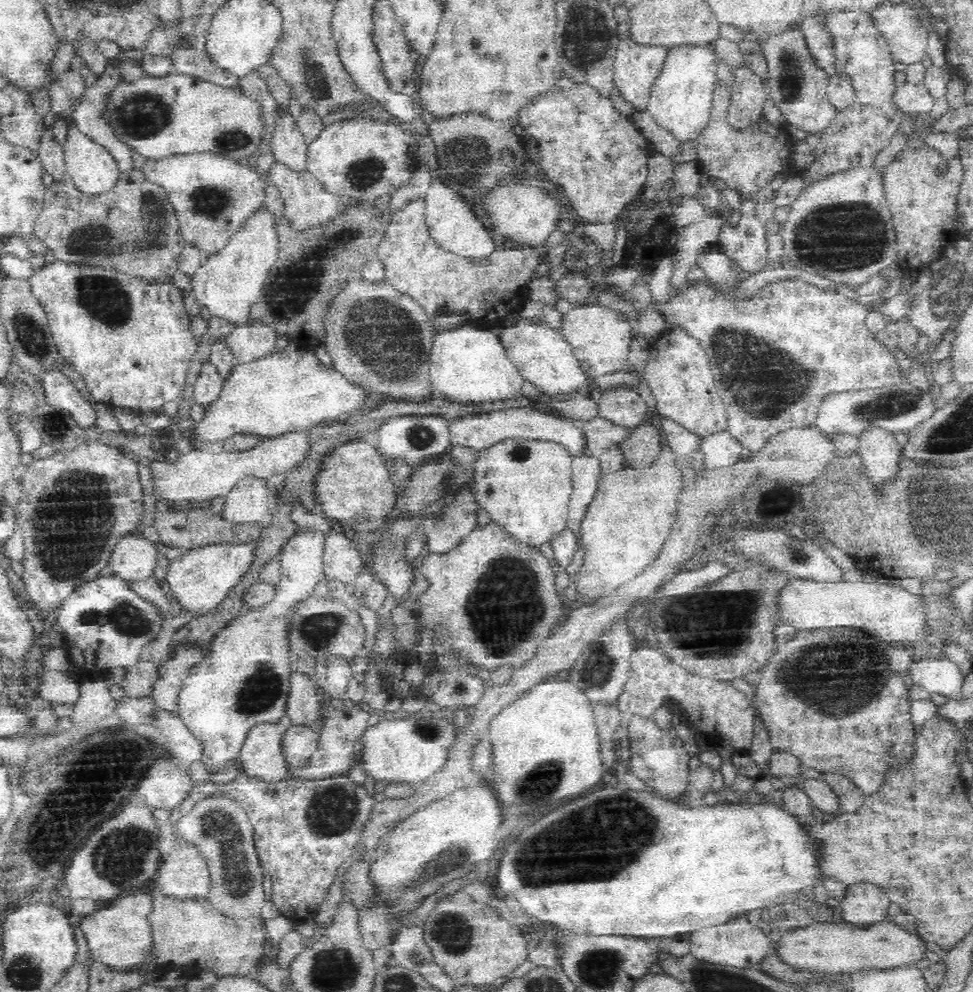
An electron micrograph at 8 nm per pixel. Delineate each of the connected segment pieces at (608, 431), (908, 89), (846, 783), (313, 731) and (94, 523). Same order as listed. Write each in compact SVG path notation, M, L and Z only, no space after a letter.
M601 415L581 422L580 426L585 431L589 443L586 456L599 456L613 444L620 445L628 438L631 430L628 426L616 424Z
M925 82L920 84L907 83L897 88L894 94L896 103L906 114L927 116L932 110L936 98L931 94L930 88Z
M821 771L820 778L832 787L832 790L839 798L839 808L843 812L852 812L860 808L865 797L864 790L860 789L860 786L852 779L840 774L838 771Z
M290 726L284 733L282 752L289 768L301 767L316 750L319 730L313 726Z
M98 441L82 442L68 450L56 451L51 455L44 456L44 458L35 458L32 464L28 464L28 470L26 470L25 475L21 478L23 494L17 504L18 510L20 510L18 527L21 529L24 543L21 561L24 570L22 570L21 579L24 588L23 594L26 594L28 606L33 607L35 610L40 610L40 612L46 612L46 614L56 611L72 594L76 586L88 579L98 577L100 571L108 566L110 553L116 541L124 535L131 534L141 522L142 508L144 508L144 492L138 476L140 464L136 460L126 458L116 447Z

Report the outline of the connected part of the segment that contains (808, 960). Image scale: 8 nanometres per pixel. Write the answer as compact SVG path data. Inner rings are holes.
M882 920L858 926L841 924L810 924L796 928L774 944L789 964L799 968L812 968L831 974L852 974L864 969L890 969L911 963L920 963L928 954L928 942L916 931L906 930L896 922Z

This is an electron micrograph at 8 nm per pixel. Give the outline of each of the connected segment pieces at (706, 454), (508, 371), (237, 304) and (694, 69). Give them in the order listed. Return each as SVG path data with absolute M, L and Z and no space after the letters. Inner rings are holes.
M726 430L702 438L700 454L706 468L732 466L744 454L739 441Z
M464 325L436 334L431 342L428 366L431 398L493 404L522 394L524 377L507 357L498 334L494 334L490 329Z
M262 201L240 224L240 230L228 237L218 250L209 255L191 274L191 287L200 305L206 306L211 316L226 321L232 330L249 322L252 306L261 296L269 268L279 251L278 230L282 214Z
M707 43L701 46L672 47L662 74L652 86L646 110L658 126L665 128L681 144L694 143L708 122L712 86L716 82L714 58L716 56L711 54Z

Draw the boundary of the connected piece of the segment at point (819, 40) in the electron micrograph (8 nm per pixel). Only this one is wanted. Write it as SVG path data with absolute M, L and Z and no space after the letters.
M821 12L820 15L809 15L803 18L799 27L806 37L808 47L812 55L816 57L816 63L832 76L837 72L838 57L836 57L835 38L828 29L828 18L832 12Z

